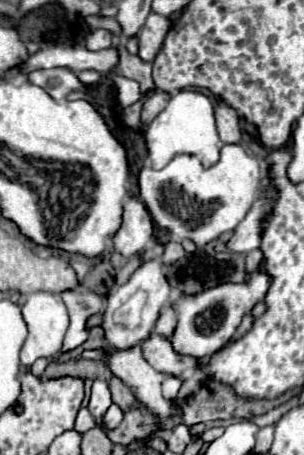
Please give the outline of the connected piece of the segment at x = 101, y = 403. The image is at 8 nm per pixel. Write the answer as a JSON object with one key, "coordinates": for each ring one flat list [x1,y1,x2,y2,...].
{"coordinates":[[94,379,92,391,90,391,90,401,88,401,88,409,90,409,92,417,94,419,102,417,110,405,112,405,112,399,110,399,106,379]]}

